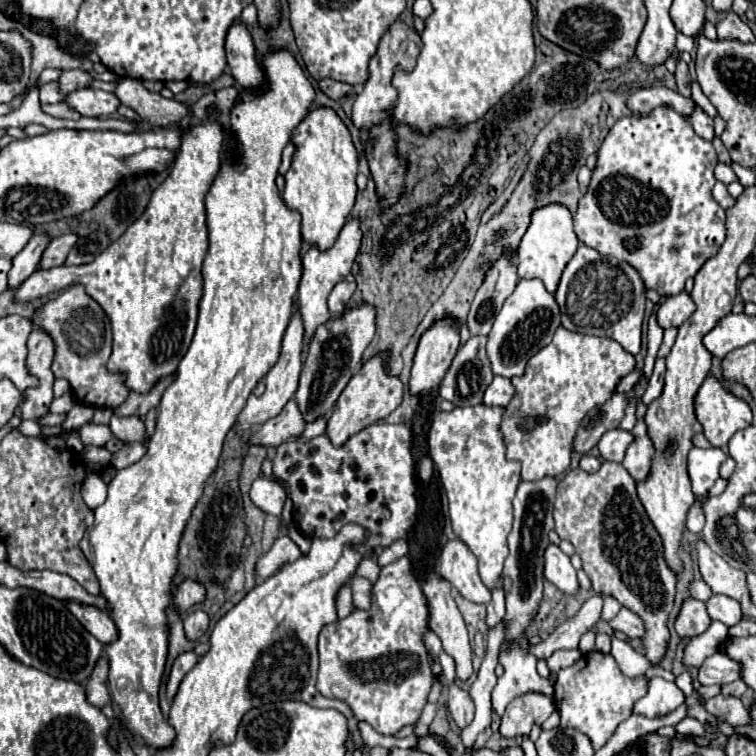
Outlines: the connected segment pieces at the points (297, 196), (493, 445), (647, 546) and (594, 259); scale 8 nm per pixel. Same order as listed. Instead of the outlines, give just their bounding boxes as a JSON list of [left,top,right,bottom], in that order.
[[284,109,358,251],[428,407,520,589],[554,461,676,665],[556,245,646,355]]

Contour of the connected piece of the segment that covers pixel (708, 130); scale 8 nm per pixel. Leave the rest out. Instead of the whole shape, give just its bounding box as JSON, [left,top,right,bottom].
[690,105,714,141]

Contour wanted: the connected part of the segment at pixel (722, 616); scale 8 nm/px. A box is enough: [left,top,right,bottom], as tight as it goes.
[708,595,742,627]

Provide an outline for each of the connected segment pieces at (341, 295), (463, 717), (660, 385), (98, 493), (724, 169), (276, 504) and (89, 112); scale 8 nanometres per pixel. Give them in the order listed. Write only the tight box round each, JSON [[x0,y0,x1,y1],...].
[[328,281,356,315],[446,685,474,729],[642,359,664,405],[82,467,106,509],[716,163,738,185],[250,477,286,515],[66,89,120,117]]

